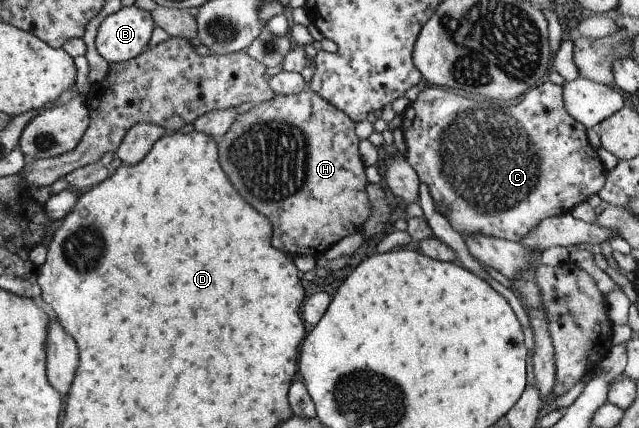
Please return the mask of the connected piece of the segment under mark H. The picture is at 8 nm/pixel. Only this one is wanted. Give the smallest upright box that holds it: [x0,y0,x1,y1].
[217,89,369,259]

